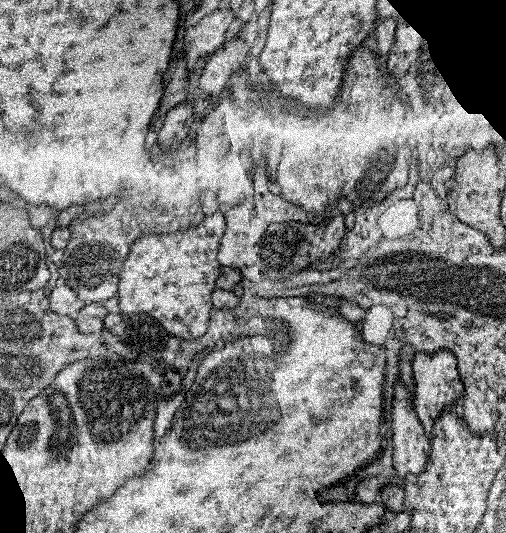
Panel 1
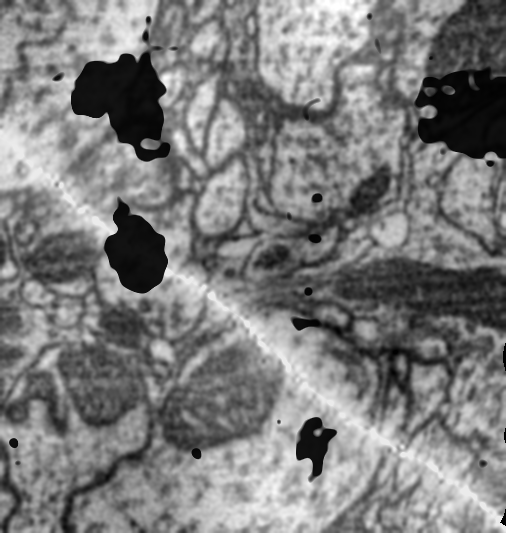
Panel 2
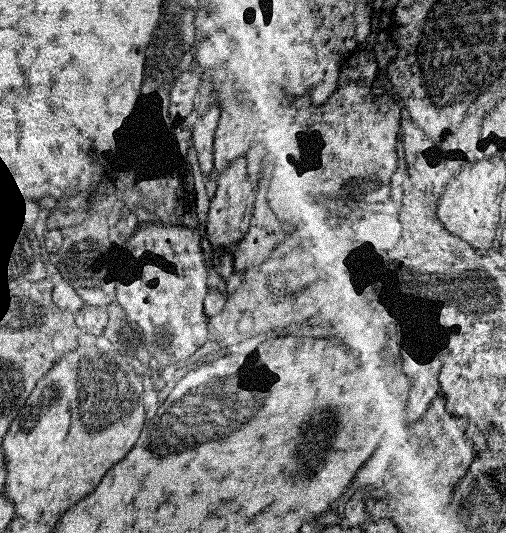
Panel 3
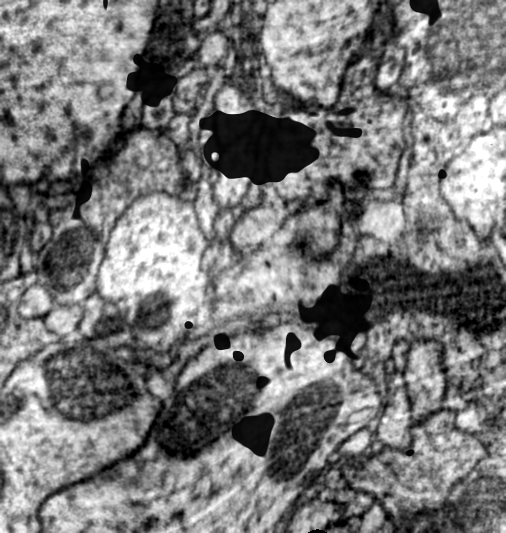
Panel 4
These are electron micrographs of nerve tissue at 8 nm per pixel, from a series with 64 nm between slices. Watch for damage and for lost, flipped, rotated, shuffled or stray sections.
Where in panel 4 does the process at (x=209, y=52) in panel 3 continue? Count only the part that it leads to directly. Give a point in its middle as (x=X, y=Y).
(x=215, y=49)

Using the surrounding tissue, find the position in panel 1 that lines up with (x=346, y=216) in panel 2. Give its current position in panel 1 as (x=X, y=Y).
(x=350, y=199)

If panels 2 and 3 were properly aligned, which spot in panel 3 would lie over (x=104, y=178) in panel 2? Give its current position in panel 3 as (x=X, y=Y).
(x=131, y=195)

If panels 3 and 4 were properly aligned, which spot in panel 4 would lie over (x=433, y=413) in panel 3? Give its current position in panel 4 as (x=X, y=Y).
(x=437, y=428)

